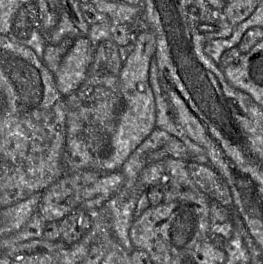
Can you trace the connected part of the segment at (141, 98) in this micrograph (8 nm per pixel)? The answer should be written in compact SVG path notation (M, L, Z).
M150 29L136 32L134 45L135 48L124 61L119 76L119 90L123 99L123 108L110 137L107 151L93 168L95 171L114 172L120 170L131 153L156 128L156 103L149 82L150 62L156 53L156 36Z

